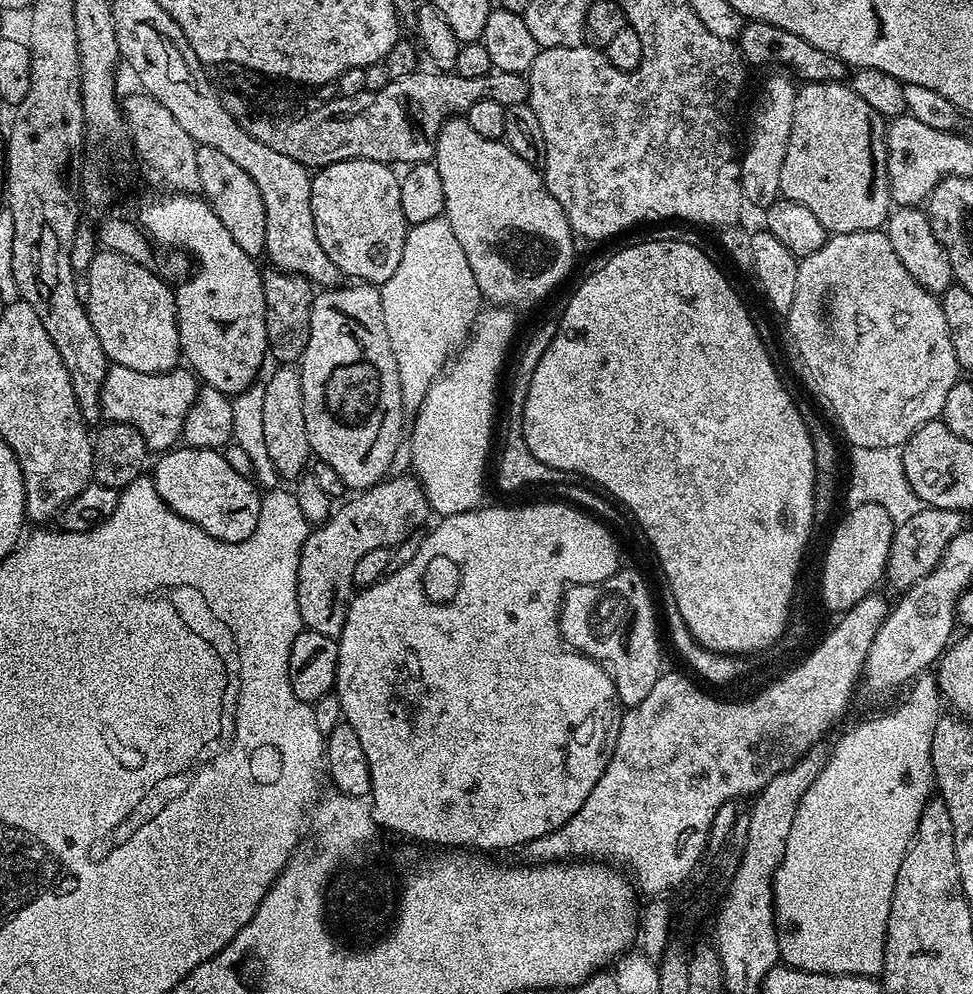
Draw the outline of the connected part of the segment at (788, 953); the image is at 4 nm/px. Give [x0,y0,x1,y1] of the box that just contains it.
[772,670,942,977]

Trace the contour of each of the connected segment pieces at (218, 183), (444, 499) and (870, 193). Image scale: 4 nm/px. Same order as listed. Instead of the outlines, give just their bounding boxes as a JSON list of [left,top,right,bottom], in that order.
[[197,144,266,257],[412,306,517,517],[780,82,894,234]]

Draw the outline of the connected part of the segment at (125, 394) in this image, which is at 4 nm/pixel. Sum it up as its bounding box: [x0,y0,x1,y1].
[100,364,197,454]

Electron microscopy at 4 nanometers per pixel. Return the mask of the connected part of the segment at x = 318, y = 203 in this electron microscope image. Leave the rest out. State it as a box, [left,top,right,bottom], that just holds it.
[312,160,410,286]

